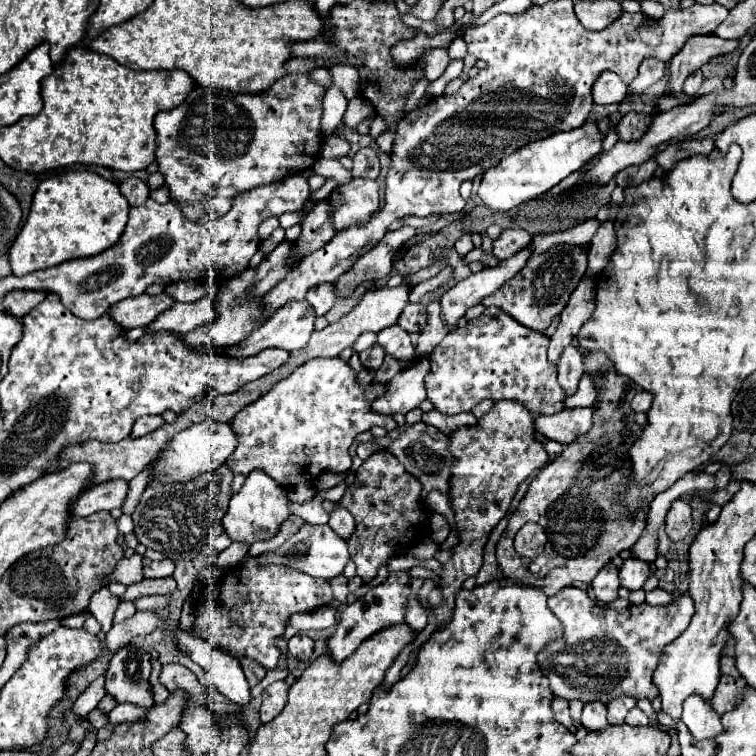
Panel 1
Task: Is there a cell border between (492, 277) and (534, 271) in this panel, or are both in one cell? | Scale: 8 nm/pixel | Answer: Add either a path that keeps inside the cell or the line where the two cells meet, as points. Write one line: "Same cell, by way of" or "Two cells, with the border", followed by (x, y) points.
Two cells, with the border (481, 303), (487, 296), (497, 292), (505, 282), (516, 276), (516, 273), (519, 273), (527, 265), (532, 255)

